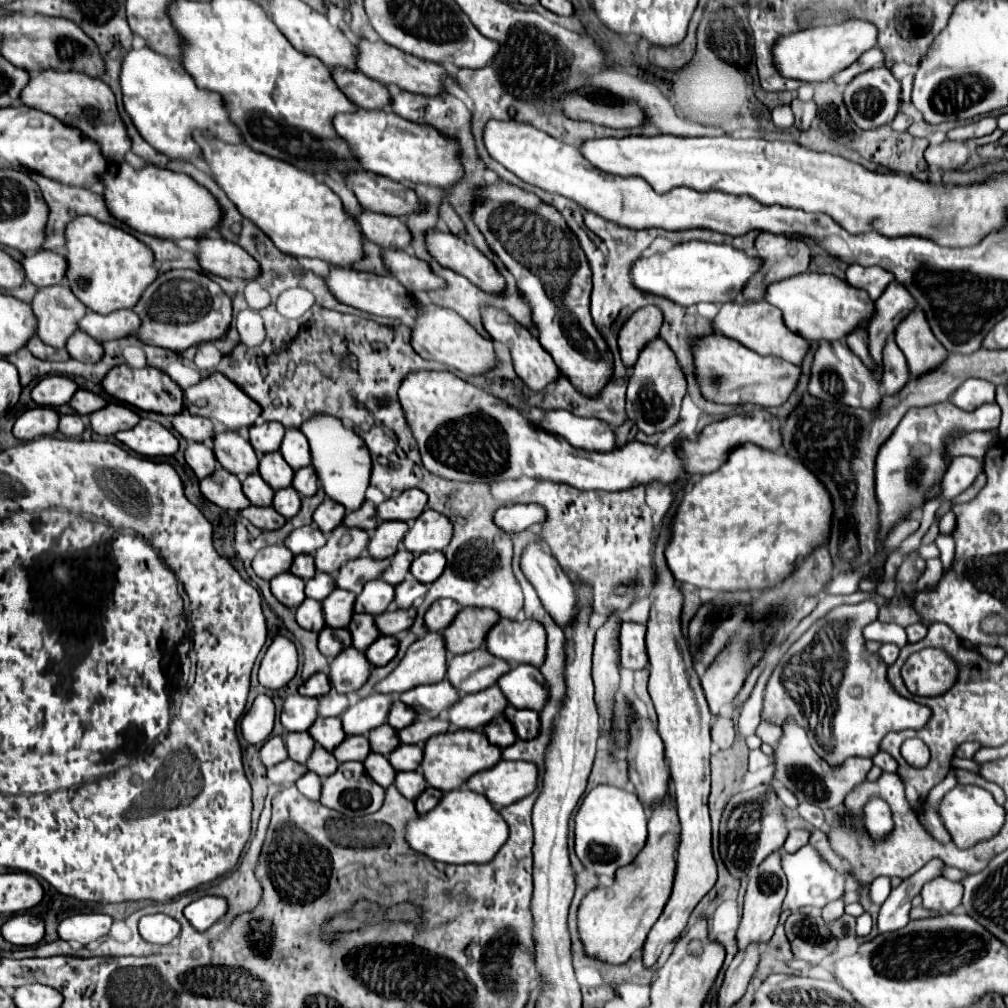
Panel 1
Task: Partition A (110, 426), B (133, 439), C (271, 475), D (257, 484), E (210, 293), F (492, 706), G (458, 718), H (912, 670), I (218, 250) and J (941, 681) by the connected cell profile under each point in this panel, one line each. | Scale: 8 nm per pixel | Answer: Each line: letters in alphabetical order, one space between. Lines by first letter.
A
B
C
D
E
F G
H J
I

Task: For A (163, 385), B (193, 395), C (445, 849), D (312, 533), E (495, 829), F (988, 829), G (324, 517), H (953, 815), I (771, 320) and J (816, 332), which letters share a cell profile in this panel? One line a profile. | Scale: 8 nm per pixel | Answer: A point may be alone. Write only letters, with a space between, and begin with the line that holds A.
A
B
C E
D
F H
G
I
J

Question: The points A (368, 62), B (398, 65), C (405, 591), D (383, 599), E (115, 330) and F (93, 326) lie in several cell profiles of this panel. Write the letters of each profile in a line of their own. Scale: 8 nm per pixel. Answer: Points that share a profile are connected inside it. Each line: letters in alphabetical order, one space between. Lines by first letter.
A B
C
D
E F

